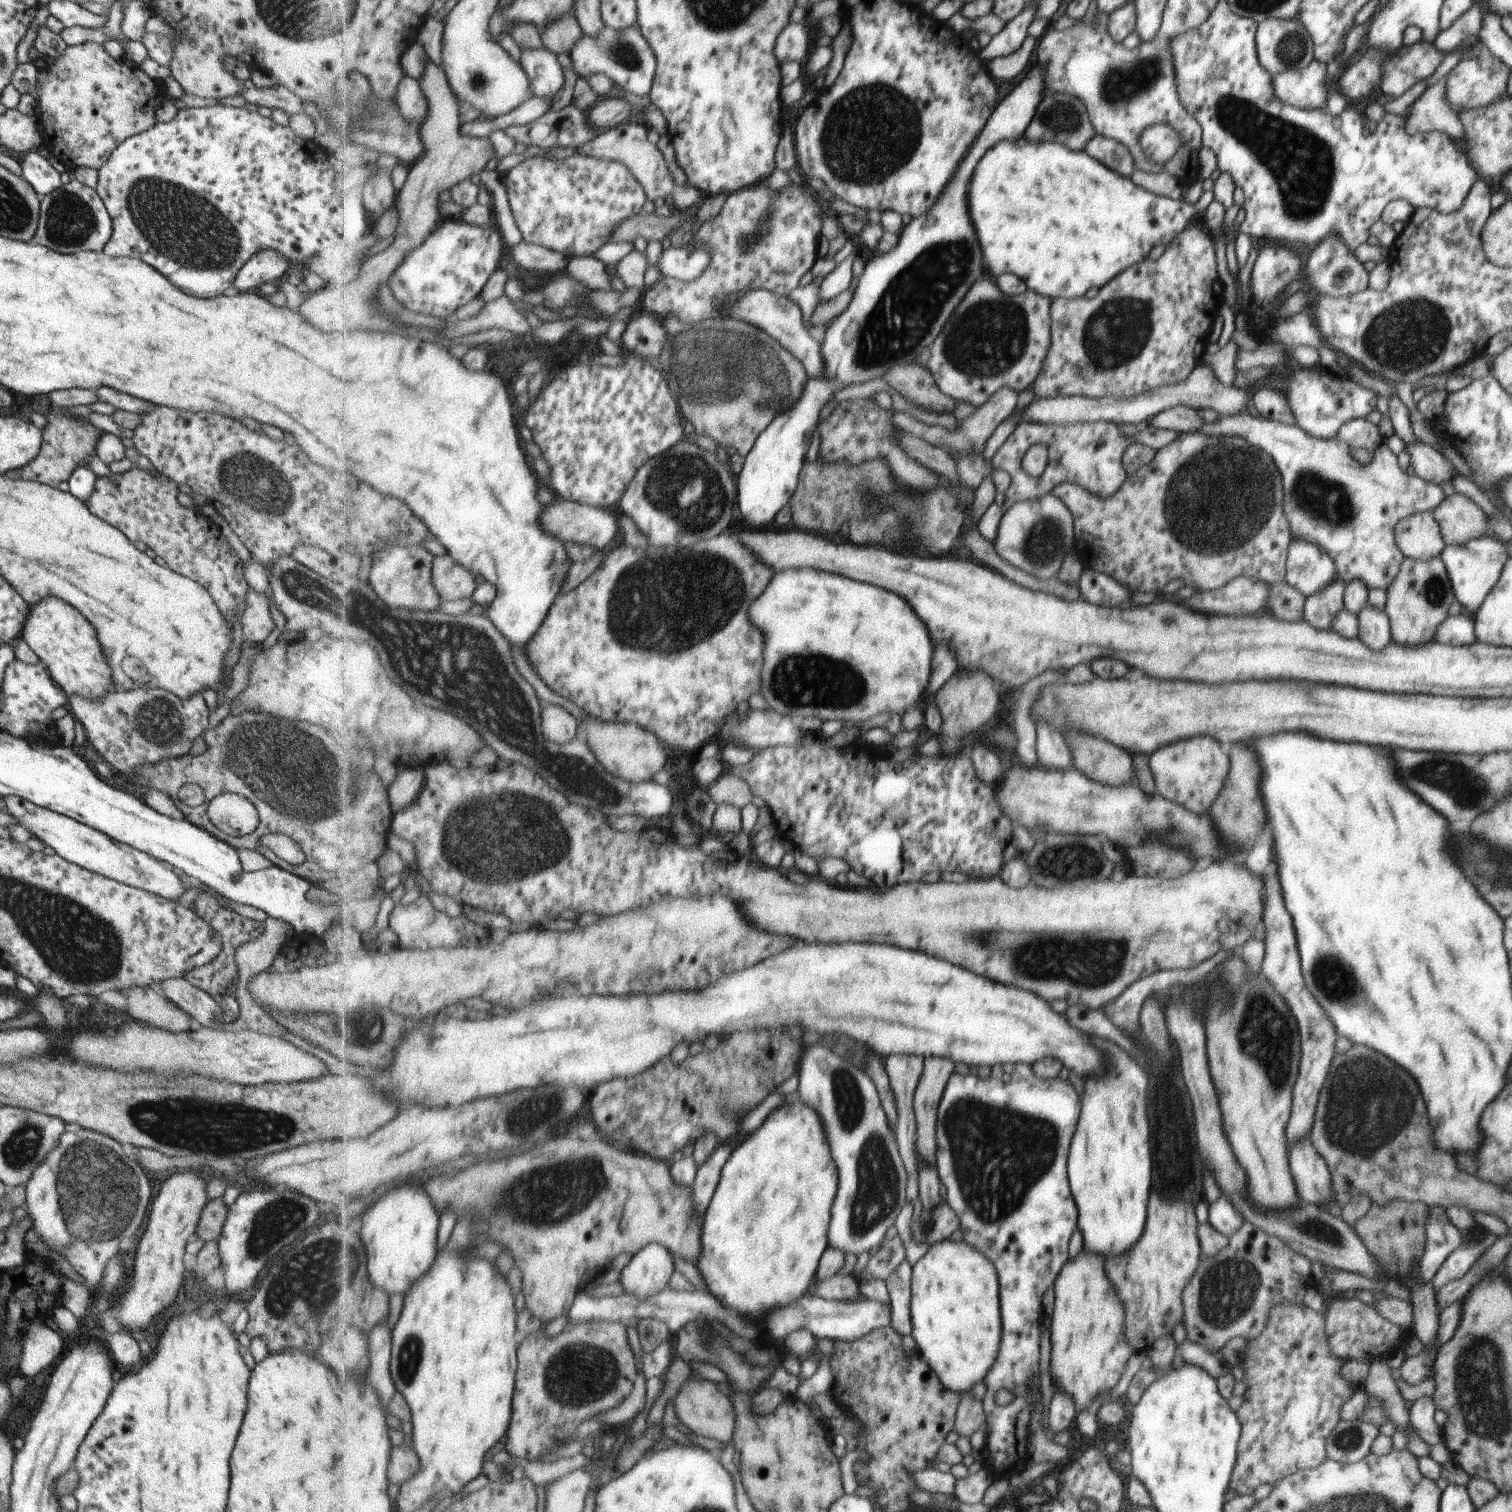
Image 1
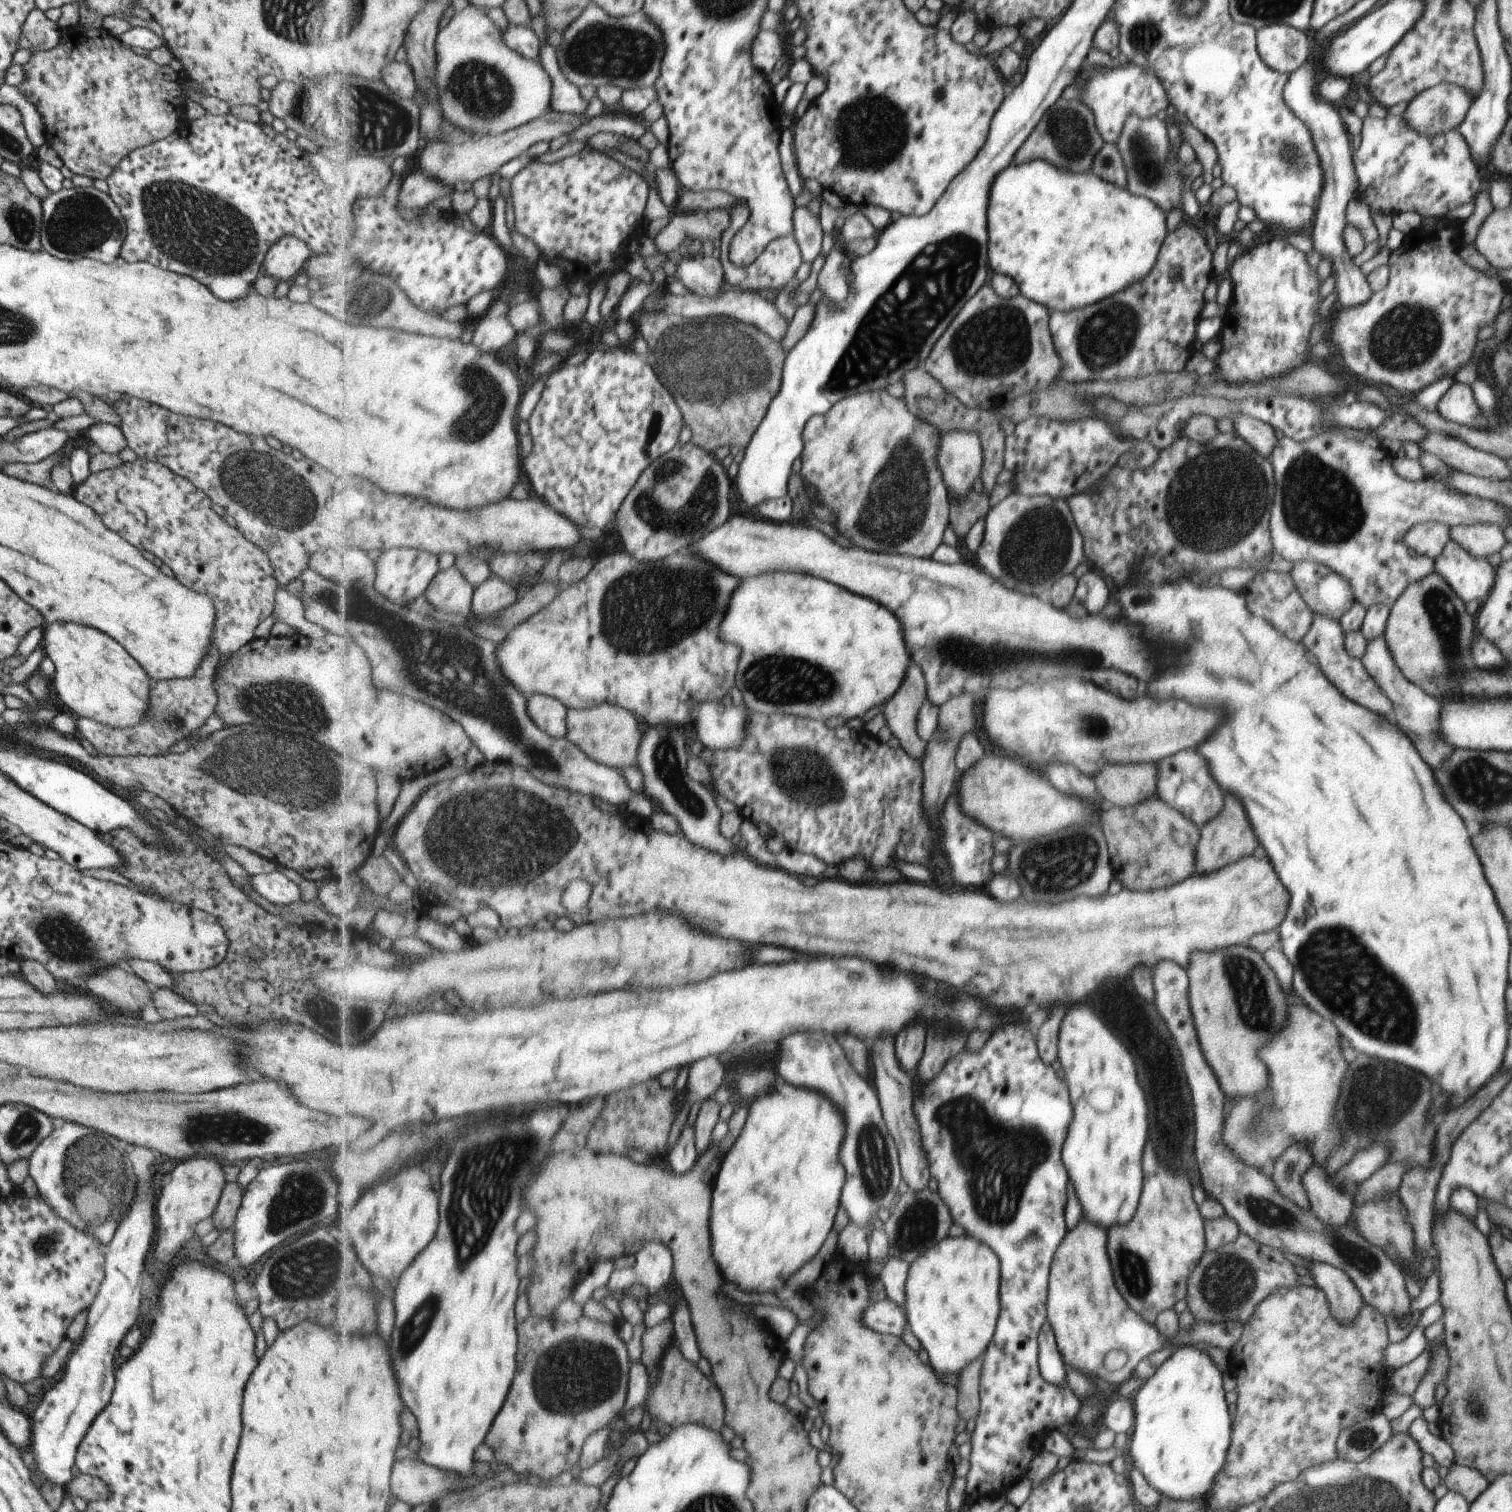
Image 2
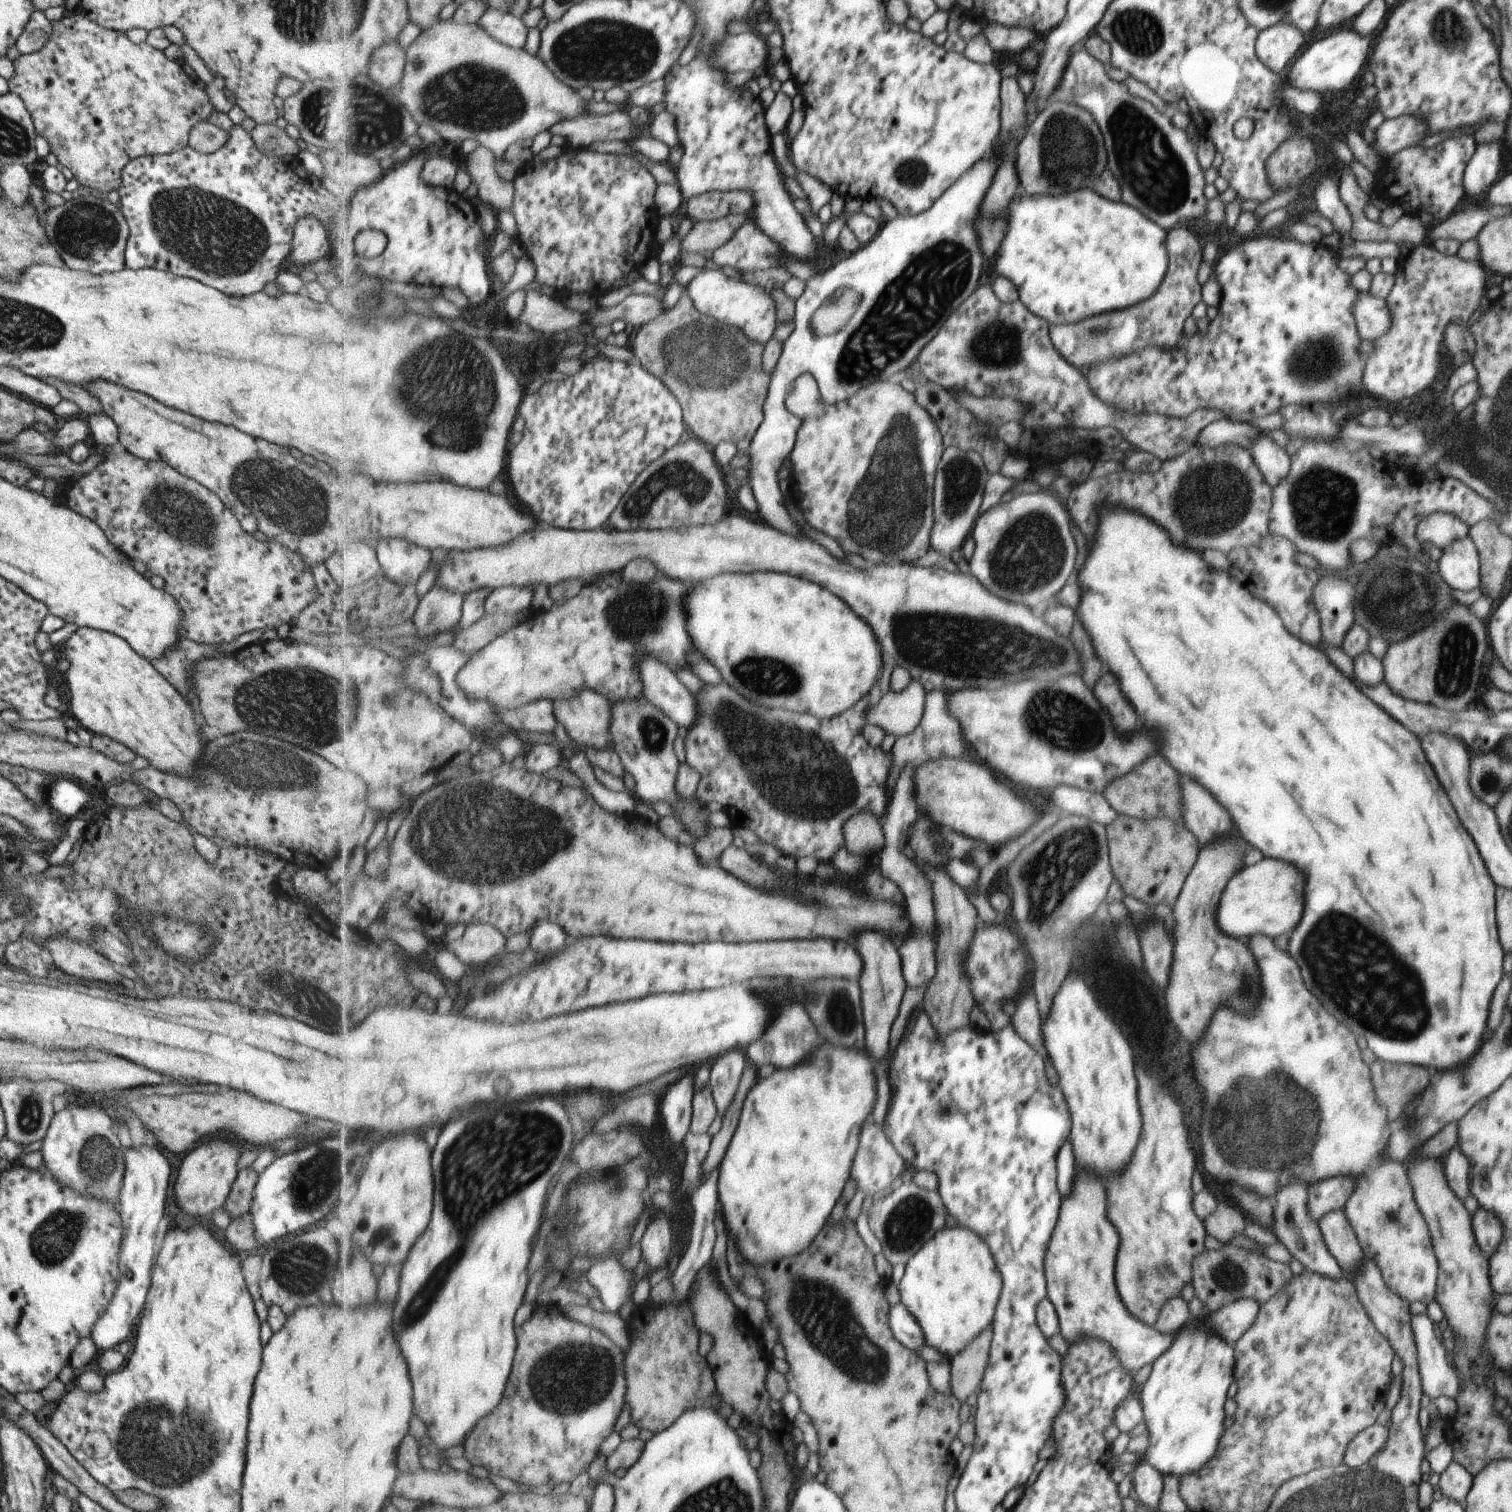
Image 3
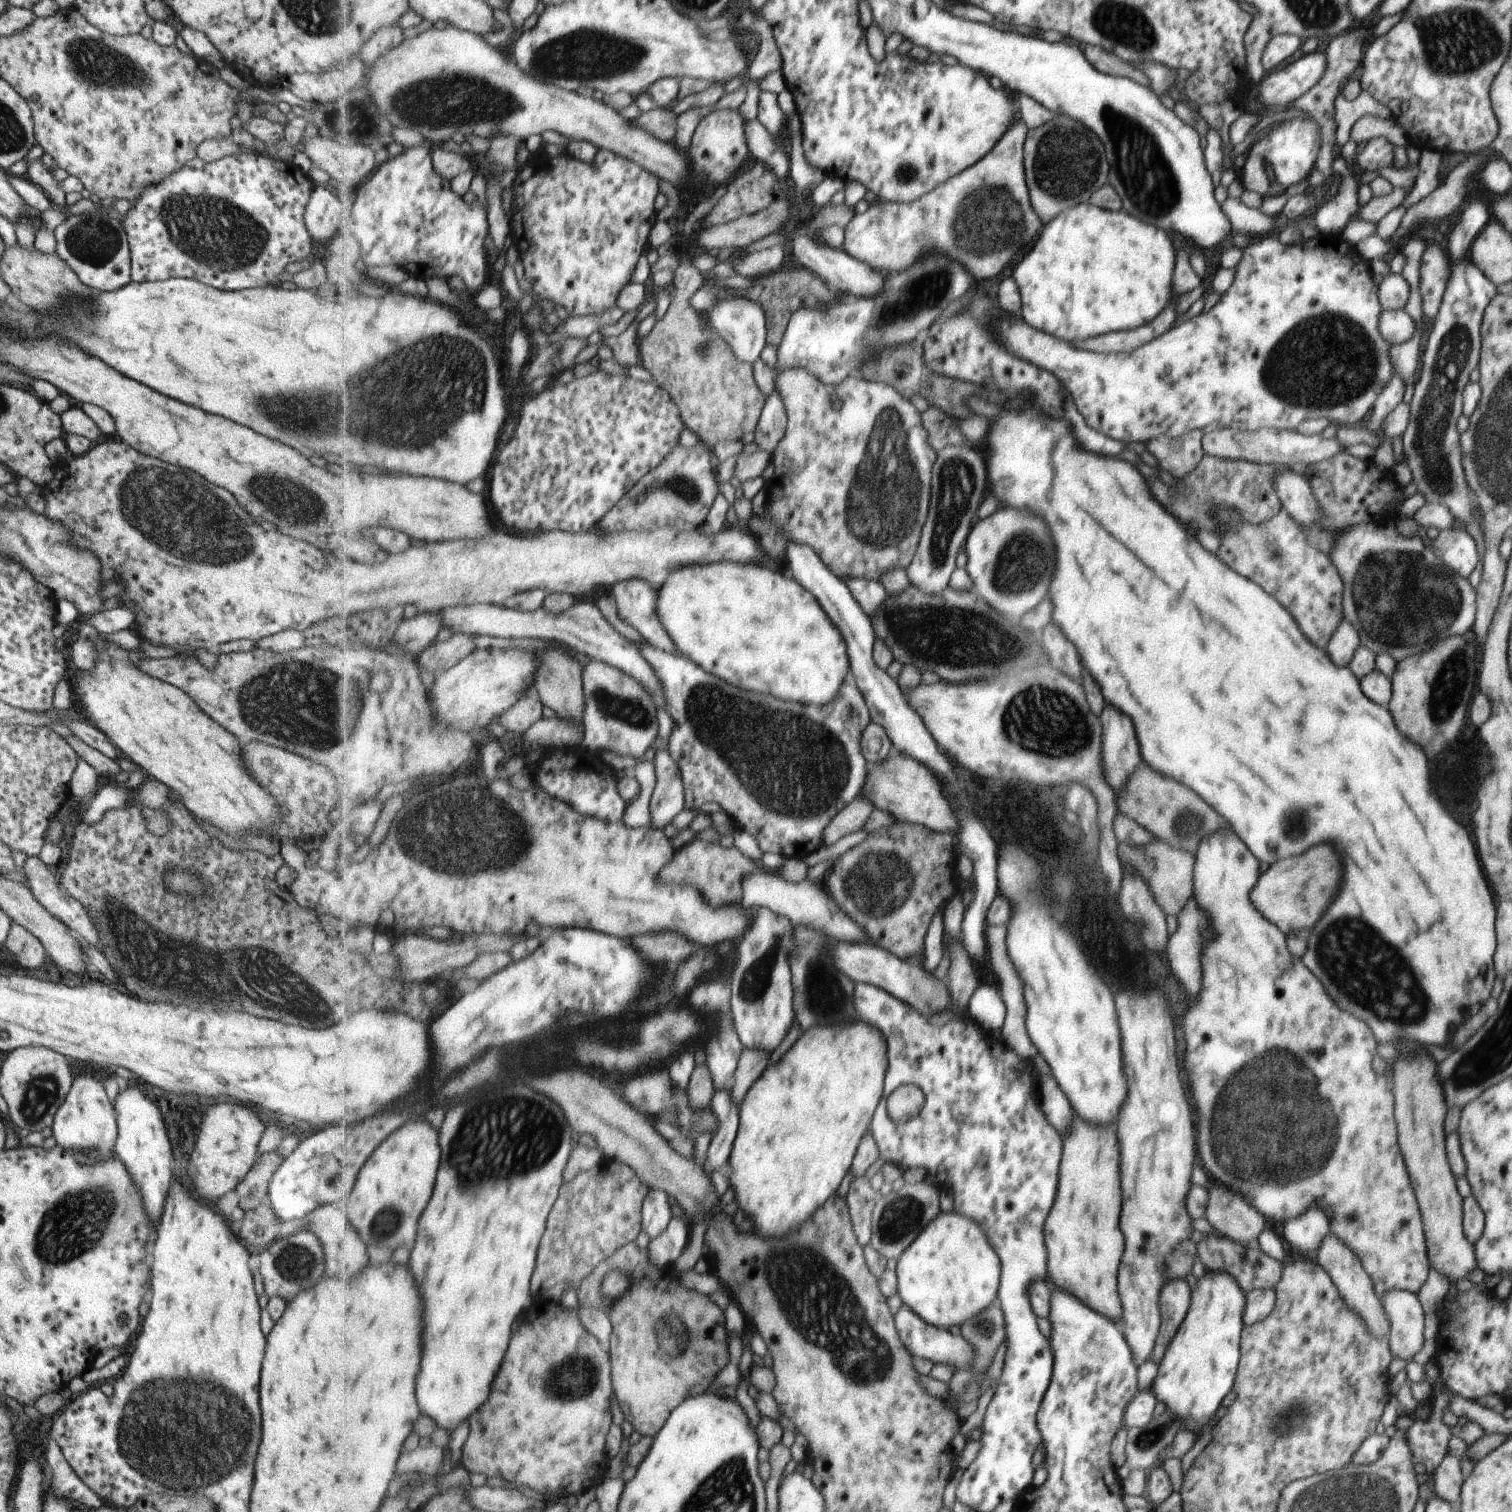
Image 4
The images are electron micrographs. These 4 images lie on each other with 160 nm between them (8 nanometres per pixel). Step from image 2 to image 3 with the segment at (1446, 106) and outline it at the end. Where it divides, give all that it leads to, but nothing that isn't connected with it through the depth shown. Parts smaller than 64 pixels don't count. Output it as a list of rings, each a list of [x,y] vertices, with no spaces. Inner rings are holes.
[[[1404,115],[1386,119],[1374,133],[1373,148],[1384,157],[1392,157],[1402,149],[1417,145],[1427,134],[1421,117]]]

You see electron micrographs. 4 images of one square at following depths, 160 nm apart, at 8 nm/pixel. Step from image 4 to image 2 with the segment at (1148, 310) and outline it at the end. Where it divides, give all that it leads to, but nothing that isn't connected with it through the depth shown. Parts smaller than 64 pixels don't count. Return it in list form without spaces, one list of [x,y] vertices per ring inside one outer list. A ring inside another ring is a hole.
[[[1043,160],[1008,167],[992,188],[991,266],[998,274],[1016,276],[1020,292],[1051,312],[1078,311],[1124,292],[1148,276],[1166,236],[1166,214],[1147,197],[1106,184],[1092,172],[1068,174]]]

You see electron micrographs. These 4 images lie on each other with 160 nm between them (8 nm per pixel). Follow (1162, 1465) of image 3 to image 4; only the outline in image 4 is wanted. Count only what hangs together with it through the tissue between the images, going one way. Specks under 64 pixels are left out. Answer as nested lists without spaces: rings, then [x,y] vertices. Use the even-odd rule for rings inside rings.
[[[1206,1272],[1196,1288],[1191,1290],[1191,1308],[1183,1321],[1179,1333],[1172,1340],[1162,1362],[1158,1364],[1158,1373],[1152,1384],[1156,1400],[1162,1401],[1166,1410],[1180,1420],[1182,1431],[1194,1433],[1198,1439],[1202,1429],[1210,1424],[1210,1416],[1218,1410],[1222,1398],[1235,1387],[1234,1378],[1238,1378],[1240,1360],[1240,1332],[1242,1314],[1247,1304],[1247,1292],[1236,1284],[1236,1280],[1226,1272]]]

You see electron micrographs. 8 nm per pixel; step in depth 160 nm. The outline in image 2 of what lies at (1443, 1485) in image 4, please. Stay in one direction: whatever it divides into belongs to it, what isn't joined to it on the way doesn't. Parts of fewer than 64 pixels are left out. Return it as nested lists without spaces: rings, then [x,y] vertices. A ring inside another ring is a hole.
[[[1454,1462],[1448,1469],[1444,1478],[1448,1491],[1460,1493],[1469,1502],[1474,1502],[1484,1489],[1489,1485],[1488,1480],[1482,1476],[1481,1472]]]

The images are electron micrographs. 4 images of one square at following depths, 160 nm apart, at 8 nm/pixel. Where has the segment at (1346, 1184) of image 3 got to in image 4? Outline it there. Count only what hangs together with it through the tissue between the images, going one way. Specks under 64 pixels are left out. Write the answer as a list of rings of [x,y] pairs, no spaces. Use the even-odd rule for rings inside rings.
[[[1314,1206],[1304,1214],[1286,1221],[1282,1236],[1290,1250],[1304,1255],[1310,1252],[1316,1254],[1329,1234],[1330,1227],[1328,1214],[1322,1208]]]

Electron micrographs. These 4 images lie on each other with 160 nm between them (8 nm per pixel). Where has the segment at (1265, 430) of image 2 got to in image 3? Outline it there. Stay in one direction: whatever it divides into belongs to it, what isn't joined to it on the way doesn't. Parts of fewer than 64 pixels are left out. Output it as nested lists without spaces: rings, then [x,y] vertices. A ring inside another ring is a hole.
[[[1265,432],[1251,446],[1250,452],[1263,473],[1263,479],[1274,490],[1290,472],[1291,458],[1288,453],[1266,437]]]

